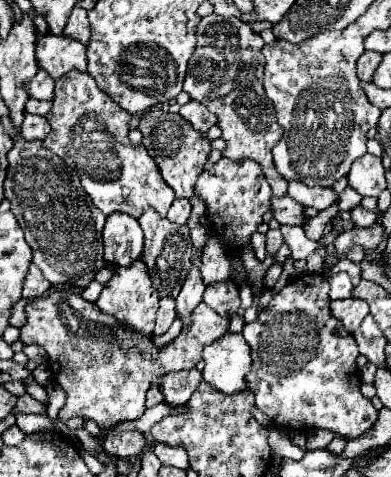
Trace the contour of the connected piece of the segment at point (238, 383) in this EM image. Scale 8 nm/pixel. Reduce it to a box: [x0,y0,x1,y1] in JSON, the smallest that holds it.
[203,334,251,394]

